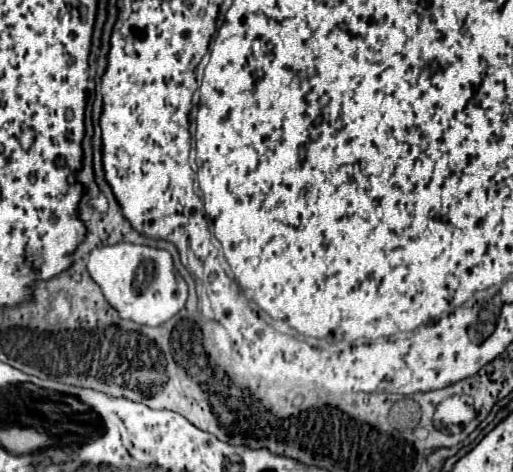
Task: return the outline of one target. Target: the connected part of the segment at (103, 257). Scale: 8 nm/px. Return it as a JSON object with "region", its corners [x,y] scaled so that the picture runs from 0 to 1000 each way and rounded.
{"region":[[[251,513],[197,521],[177,530],[170,576],[197,610],[209,644],[224,653],[236,674],[279,691],[310,691],[326,682],[361,648],[365,636],[365,602],[337,568],[337,551],[326,530],[263,521]]]}

